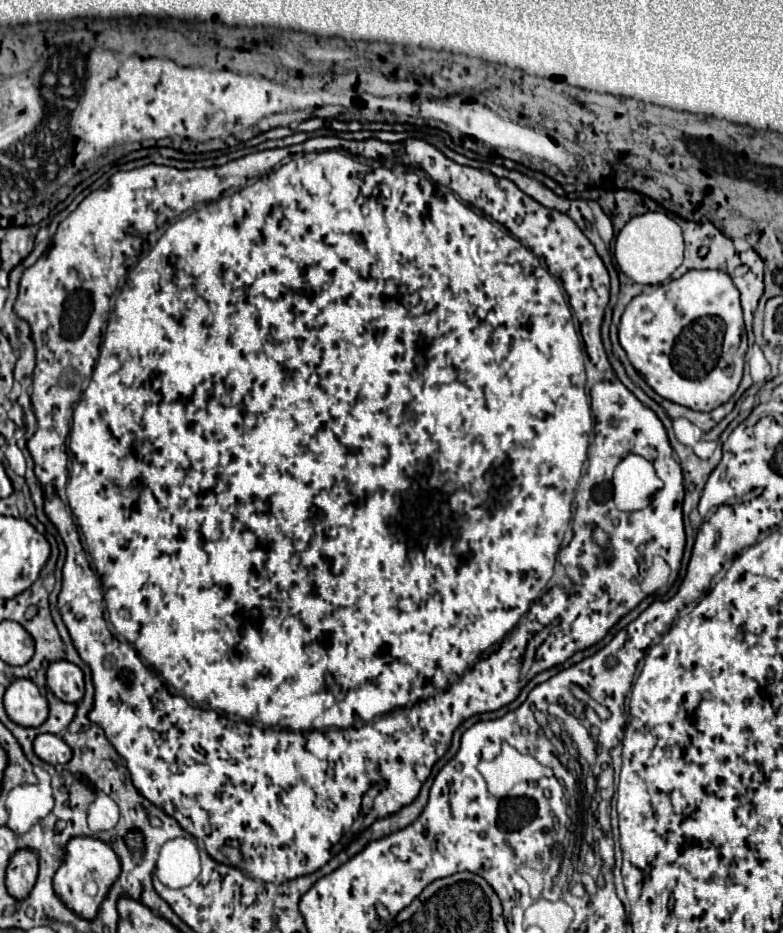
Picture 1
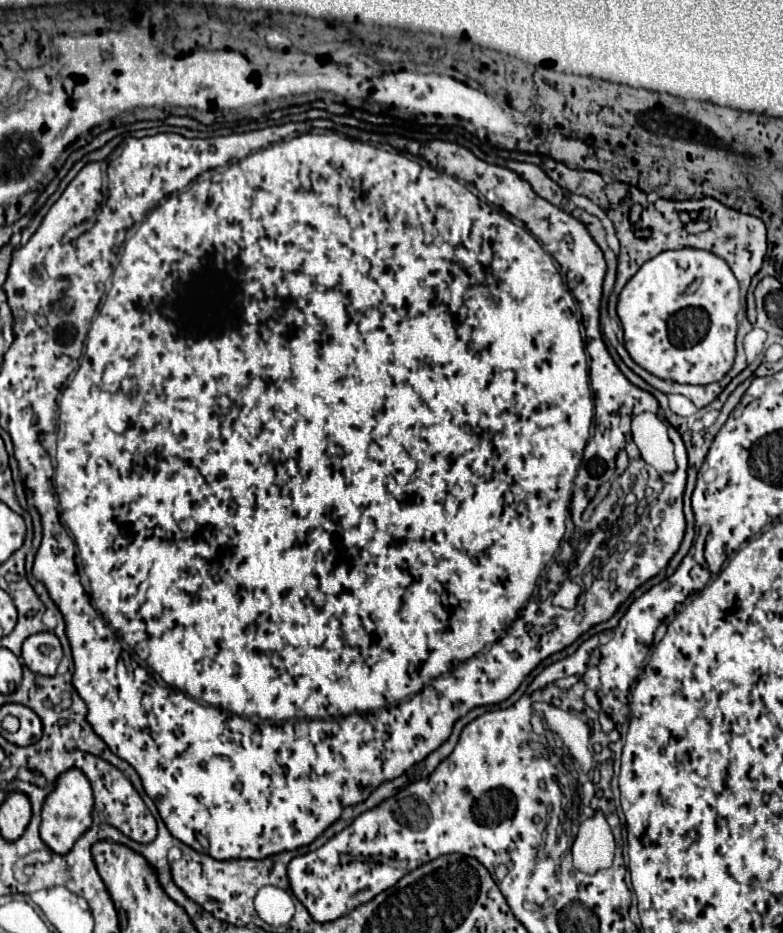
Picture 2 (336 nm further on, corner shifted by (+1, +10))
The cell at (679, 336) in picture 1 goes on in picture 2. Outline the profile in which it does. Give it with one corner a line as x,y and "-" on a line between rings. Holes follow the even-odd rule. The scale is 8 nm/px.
680,248
666,250
644,262
640,270
626,282
618,298
618,316
624,328
624,346
632,360
662,380
680,384
712,384
724,378
736,356
736,328
740,296
738,280
730,266
706,250

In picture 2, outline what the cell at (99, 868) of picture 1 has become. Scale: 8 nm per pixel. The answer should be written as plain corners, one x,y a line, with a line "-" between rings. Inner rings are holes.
70,768
62,772
56,778
54,790
46,796
42,806
40,836
46,842
46,846
50,846
56,854
66,854
74,846
76,838
80,838
80,834
84,834
84,830
88,830
88,826
92,824
92,806
94,798
86,774
80,768

